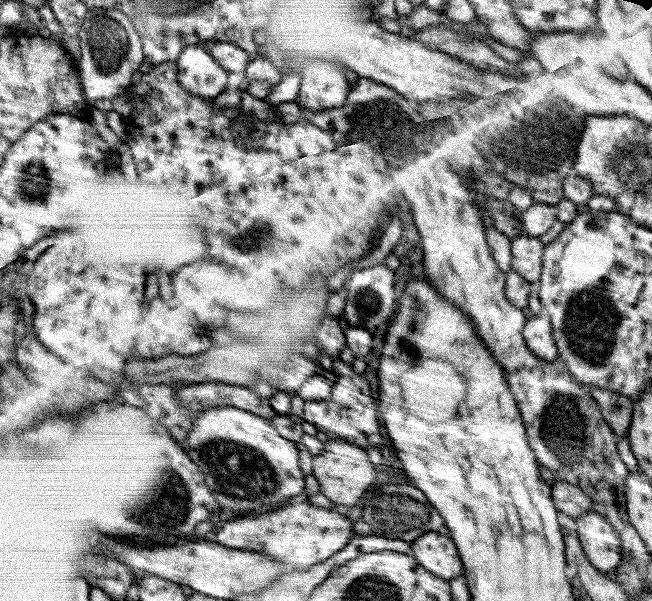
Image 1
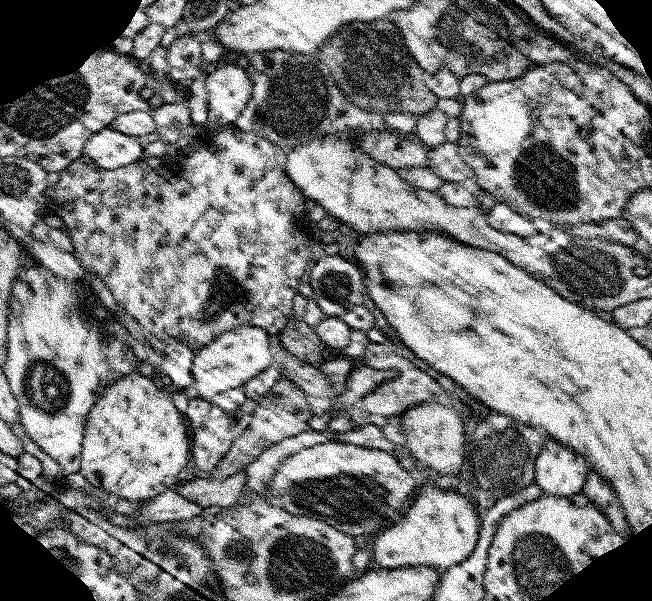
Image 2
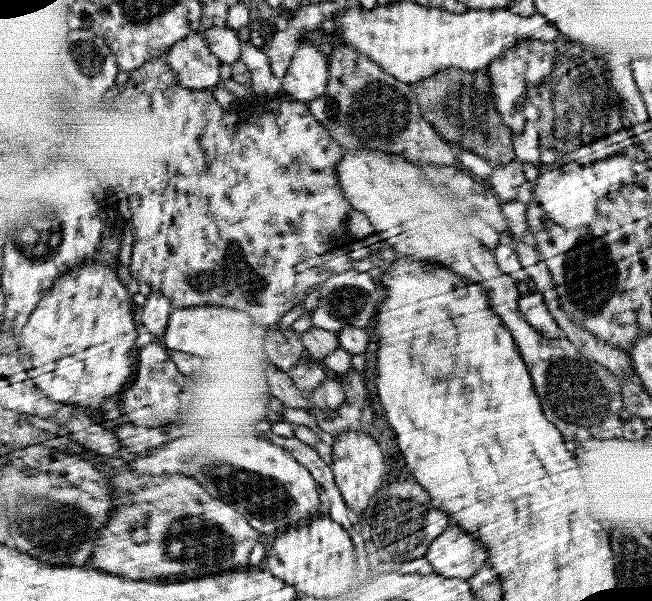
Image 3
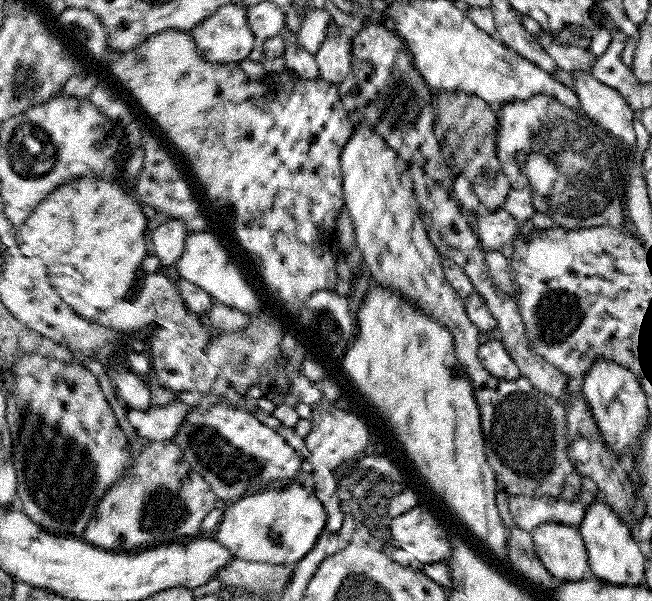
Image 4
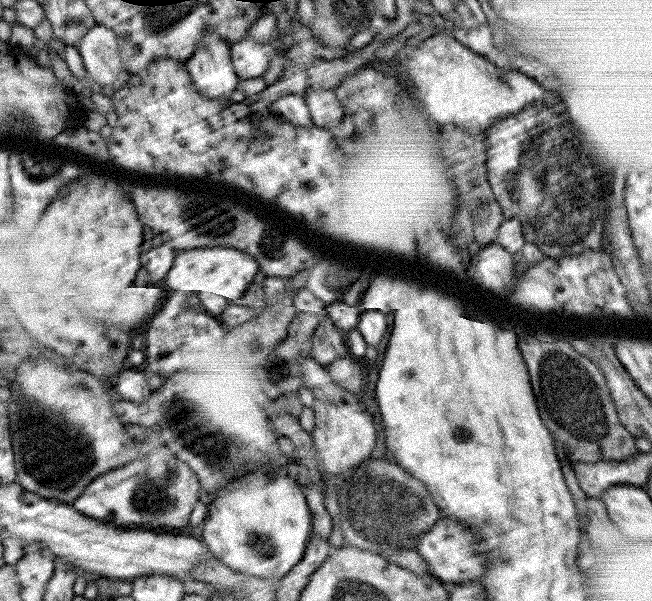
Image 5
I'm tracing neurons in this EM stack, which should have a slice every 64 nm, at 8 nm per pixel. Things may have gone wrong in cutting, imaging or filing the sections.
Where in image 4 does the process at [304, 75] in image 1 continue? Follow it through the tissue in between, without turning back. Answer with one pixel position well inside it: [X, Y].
[335, 58]

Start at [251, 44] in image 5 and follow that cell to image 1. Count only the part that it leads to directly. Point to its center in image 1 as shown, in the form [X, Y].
[233, 58]

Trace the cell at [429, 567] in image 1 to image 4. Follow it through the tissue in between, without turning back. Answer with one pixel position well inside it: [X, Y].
[421, 537]

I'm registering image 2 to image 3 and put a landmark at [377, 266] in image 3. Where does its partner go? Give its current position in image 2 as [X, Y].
[343, 246]

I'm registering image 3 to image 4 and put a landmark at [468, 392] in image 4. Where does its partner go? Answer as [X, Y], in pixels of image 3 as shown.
[514, 348]

